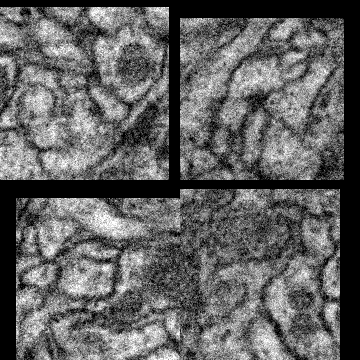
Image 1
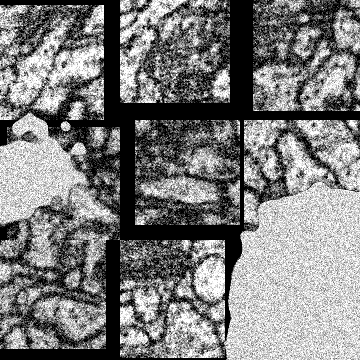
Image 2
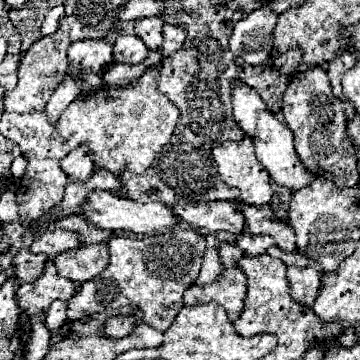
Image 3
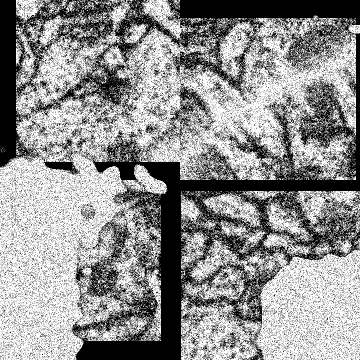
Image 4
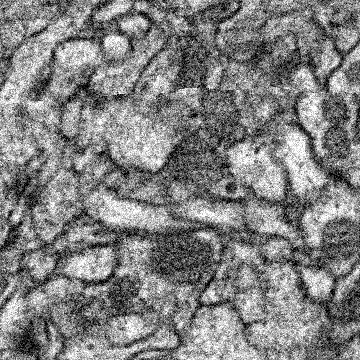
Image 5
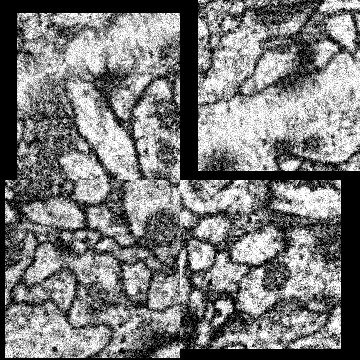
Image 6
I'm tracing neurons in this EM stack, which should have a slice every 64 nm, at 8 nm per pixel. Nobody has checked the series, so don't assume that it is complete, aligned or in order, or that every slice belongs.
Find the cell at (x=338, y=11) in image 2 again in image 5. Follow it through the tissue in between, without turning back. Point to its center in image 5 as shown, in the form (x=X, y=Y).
(x=329, y=58)

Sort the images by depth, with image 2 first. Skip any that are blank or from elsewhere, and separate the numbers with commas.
2, 1, 5, 3, 6, 4

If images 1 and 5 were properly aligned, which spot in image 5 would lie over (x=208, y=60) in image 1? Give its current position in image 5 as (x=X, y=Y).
(x=31, y=42)

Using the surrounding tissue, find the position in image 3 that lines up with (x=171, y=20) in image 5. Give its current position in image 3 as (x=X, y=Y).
(x=185, y=21)

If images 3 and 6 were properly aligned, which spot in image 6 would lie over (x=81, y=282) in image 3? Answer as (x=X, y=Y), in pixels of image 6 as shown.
(x=250, y=267)

